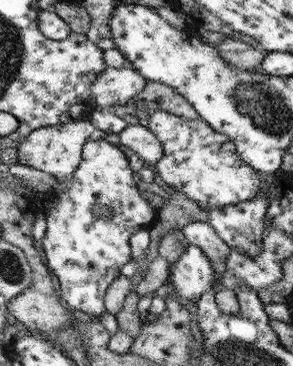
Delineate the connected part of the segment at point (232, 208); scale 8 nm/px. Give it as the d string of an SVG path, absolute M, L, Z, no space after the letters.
M262 192L249 201L212 208L208 221L233 253L239 249L255 261L262 252L267 205L268 196Z

